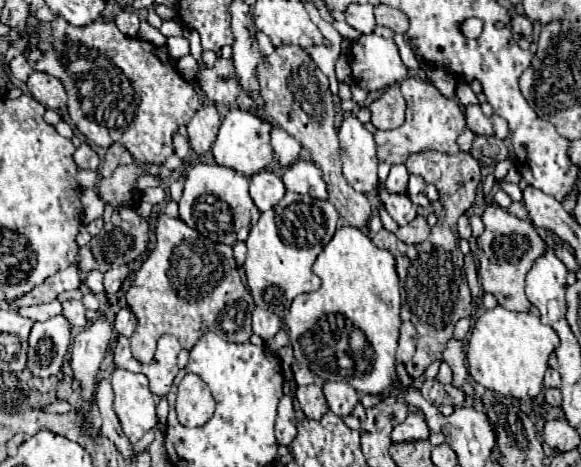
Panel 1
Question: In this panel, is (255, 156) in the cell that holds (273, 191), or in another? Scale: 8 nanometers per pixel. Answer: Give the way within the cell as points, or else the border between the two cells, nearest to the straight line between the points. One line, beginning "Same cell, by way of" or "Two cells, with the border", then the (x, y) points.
Two cells, with the border (250, 177), (260, 172), (260, 170), (270, 168)

